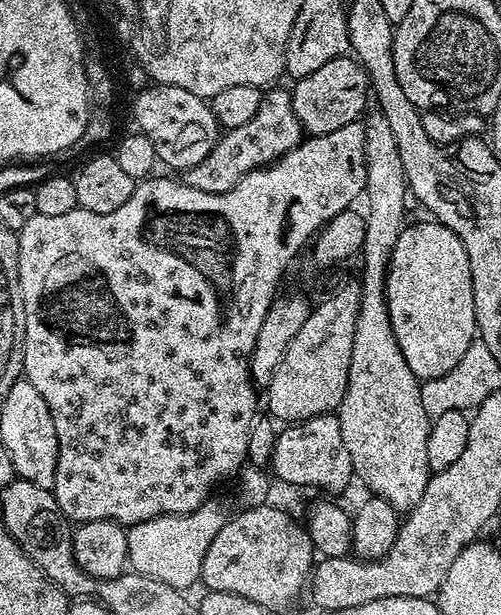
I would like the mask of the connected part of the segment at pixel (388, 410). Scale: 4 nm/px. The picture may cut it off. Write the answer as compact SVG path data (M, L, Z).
M379 111L364 114L365 131L365 166L367 179L363 190L364 200L369 200L369 213L364 214L365 234L359 260L361 260L361 298L357 301L357 318L355 319L355 343L351 343L351 371L347 379L347 391L341 400L340 409L335 415L339 419L339 427L343 431L343 443L351 454L351 463L356 480L362 481L369 488L368 492L375 497L387 499L391 507L399 515L408 515L423 499L423 491L427 491L427 483L431 476L427 463L427 435L431 420L423 411L420 398L422 382L407 367L407 359L403 359L403 351L399 351L399 343L393 334L389 312L387 311L387 295L385 280L391 263L391 255L395 251L395 243L399 243L401 230L407 224L405 218L405 197L407 186L403 159L399 159L399 147L395 143L395 134L387 119Z

